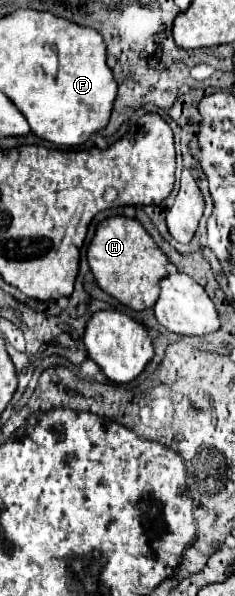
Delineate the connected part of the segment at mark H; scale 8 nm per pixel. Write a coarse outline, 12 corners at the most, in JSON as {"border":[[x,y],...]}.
{"border":[[136,219],[98,225],[96,285],[134,311],[154,307],[168,257]]}

